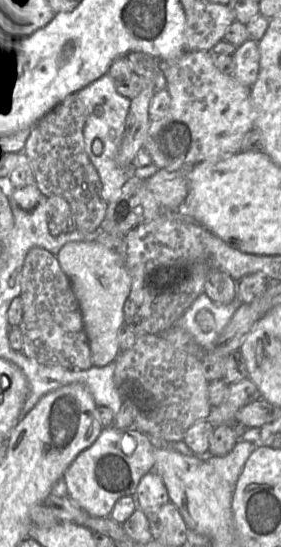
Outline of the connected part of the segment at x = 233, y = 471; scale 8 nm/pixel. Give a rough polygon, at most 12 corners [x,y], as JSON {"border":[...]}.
{"border":[[238,440],[226,456],[210,456],[218,474],[232,485],[238,478],[255,443]]}

